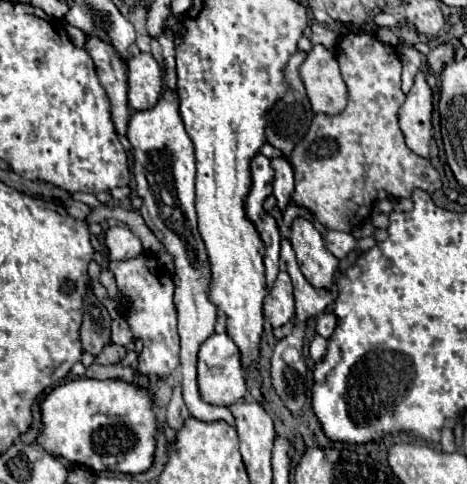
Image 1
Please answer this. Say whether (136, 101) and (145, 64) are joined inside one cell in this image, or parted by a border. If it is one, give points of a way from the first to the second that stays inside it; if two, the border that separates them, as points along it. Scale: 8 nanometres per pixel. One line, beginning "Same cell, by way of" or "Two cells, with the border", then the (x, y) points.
Same cell, by way of (136, 81)

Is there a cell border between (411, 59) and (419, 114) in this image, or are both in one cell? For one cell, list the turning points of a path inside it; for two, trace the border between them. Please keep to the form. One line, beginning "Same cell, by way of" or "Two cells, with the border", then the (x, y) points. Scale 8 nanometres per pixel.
Two cells, with the border (406, 93), (409, 93), (409, 90), (413, 87), (414, 79), (417, 75), (417, 72), (420, 72), (422, 70)

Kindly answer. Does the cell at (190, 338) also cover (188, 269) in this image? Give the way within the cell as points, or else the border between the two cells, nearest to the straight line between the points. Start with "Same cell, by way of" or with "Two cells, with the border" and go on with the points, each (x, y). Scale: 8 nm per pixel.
Same cell, by way of (190, 304)

